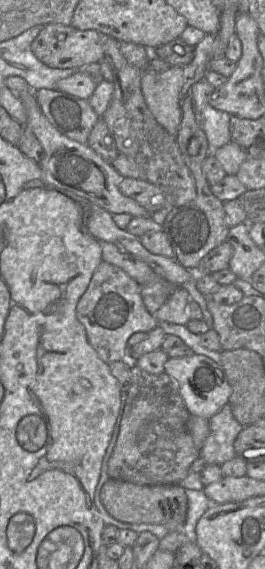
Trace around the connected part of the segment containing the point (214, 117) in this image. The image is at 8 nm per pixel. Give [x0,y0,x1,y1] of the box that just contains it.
[199,105,231,150]

